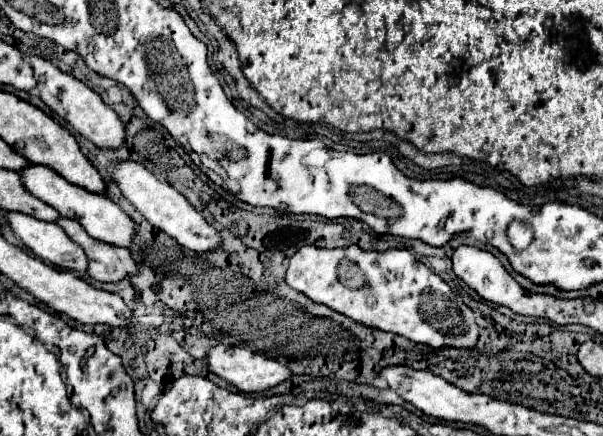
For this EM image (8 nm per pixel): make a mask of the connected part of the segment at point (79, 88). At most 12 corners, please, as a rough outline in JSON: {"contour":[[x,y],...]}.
{"contour":[[32,56],[38,96],[98,148],[126,142],[100,94]]}

